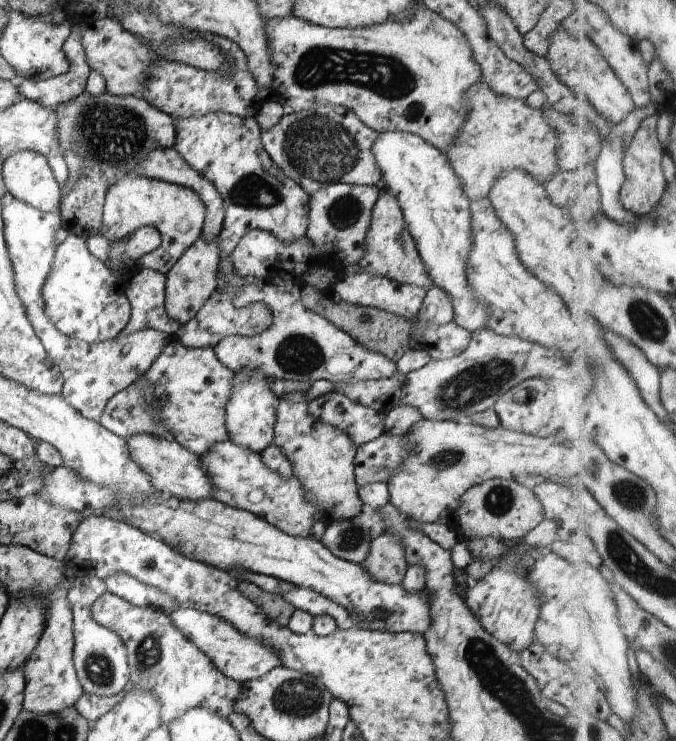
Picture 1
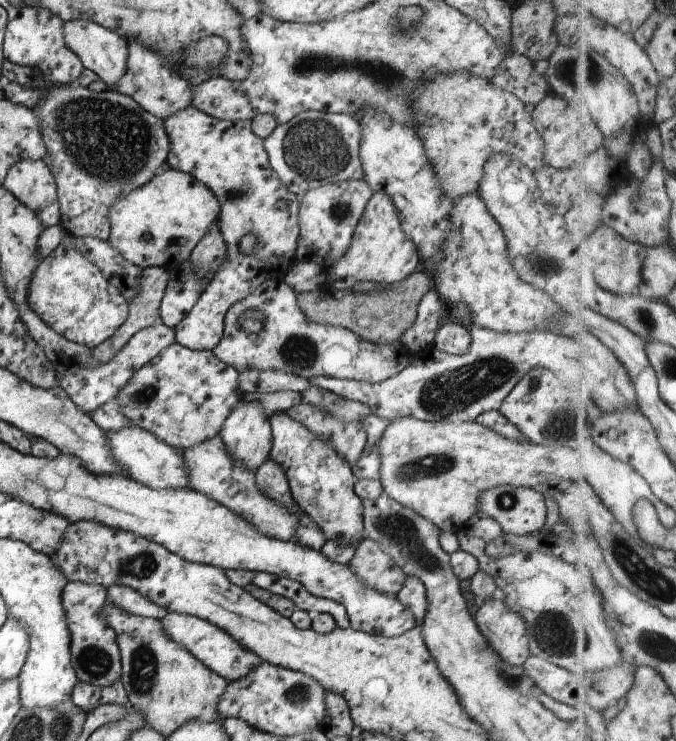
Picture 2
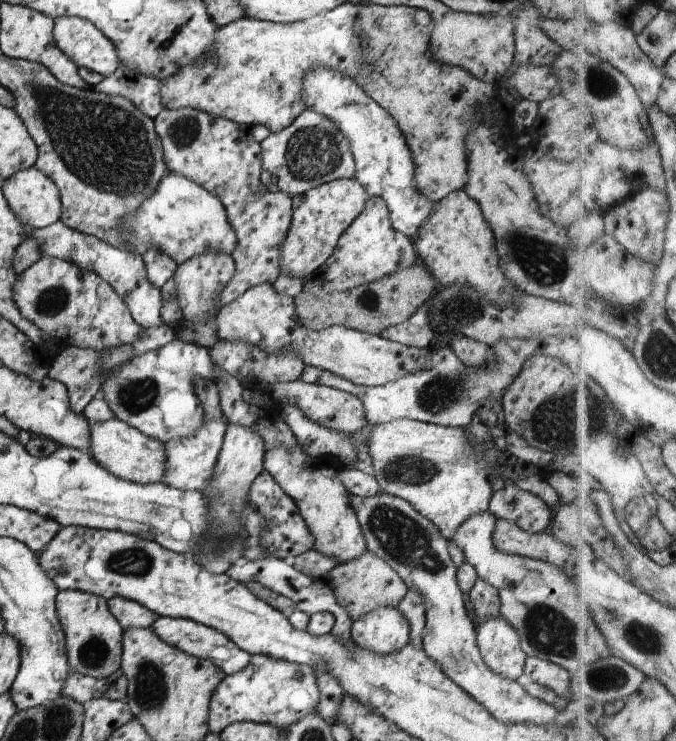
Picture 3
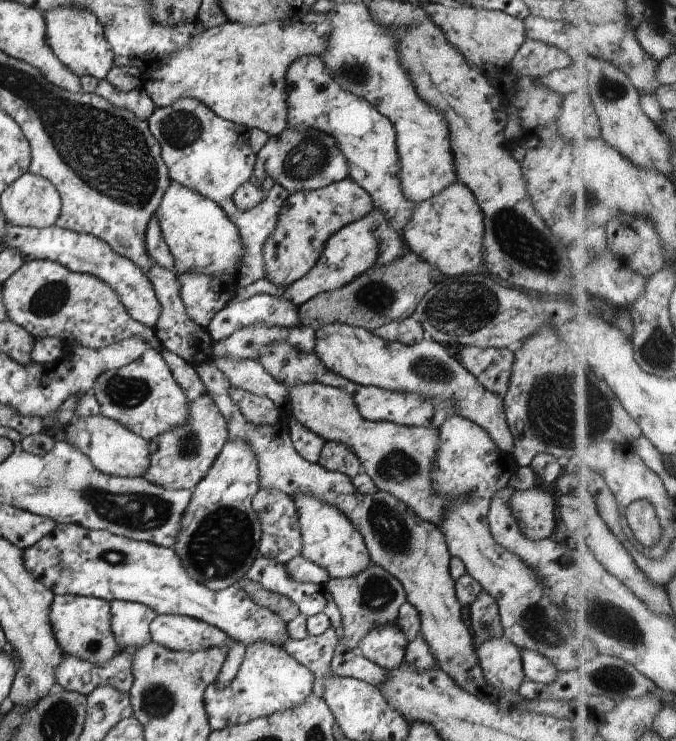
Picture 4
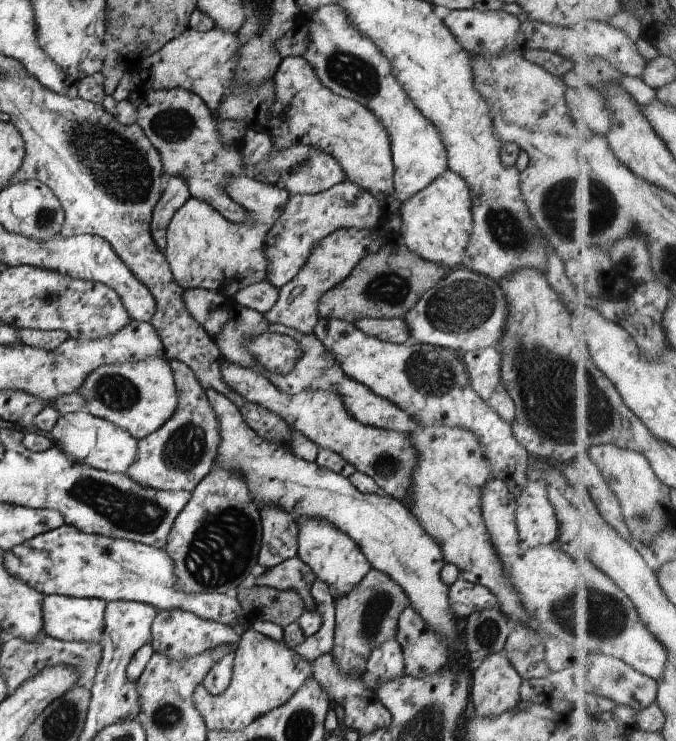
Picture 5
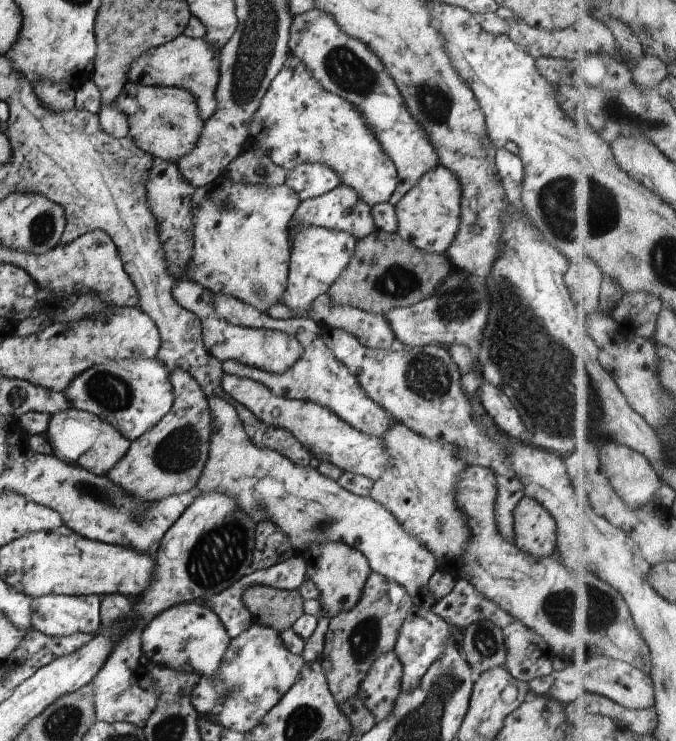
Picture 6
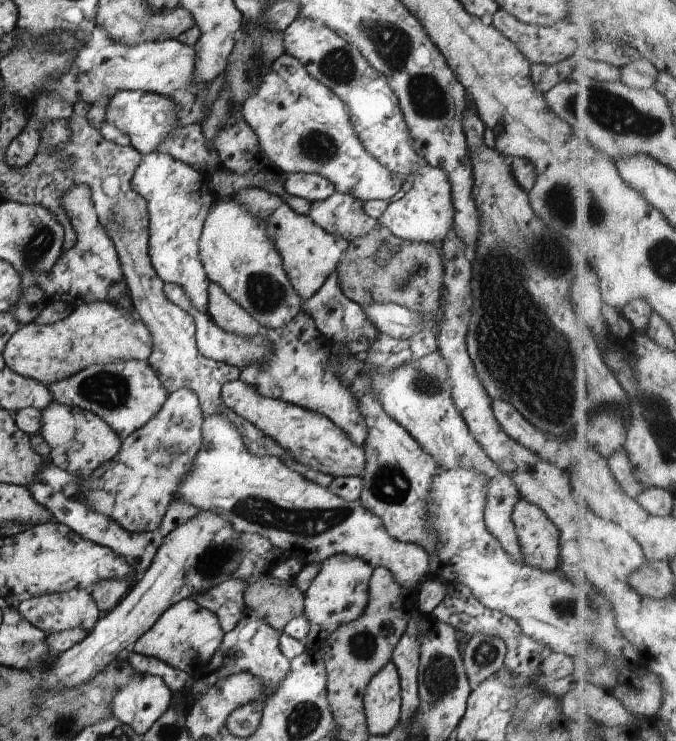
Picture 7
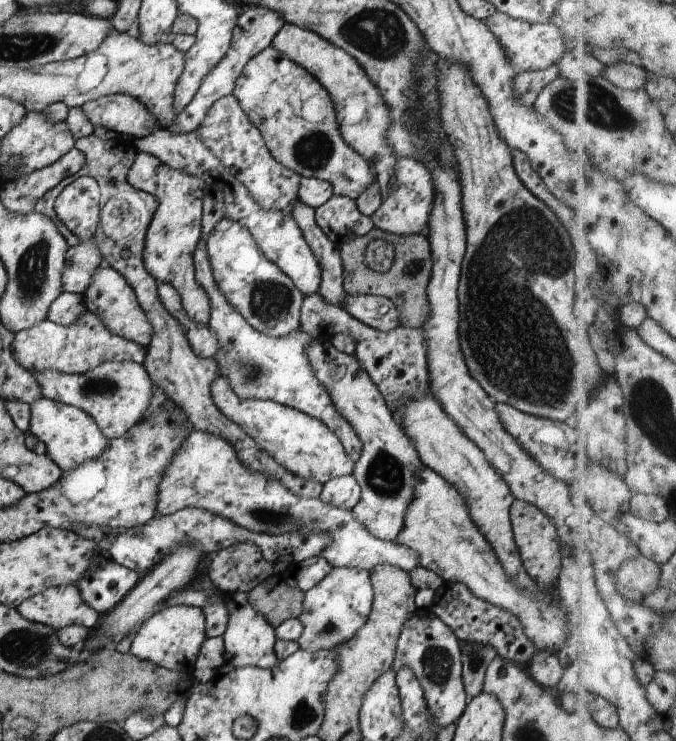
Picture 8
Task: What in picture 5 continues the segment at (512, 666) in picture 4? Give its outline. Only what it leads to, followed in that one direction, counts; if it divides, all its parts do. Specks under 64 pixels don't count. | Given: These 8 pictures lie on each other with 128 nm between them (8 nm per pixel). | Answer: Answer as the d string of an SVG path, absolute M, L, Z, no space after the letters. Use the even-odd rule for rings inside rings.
M504 651L488 656L471 675L470 711L468 713L472 711L473 715L478 718L490 718L490 716L503 716L506 712L514 710L521 701L522 682L522 678L512 668Z

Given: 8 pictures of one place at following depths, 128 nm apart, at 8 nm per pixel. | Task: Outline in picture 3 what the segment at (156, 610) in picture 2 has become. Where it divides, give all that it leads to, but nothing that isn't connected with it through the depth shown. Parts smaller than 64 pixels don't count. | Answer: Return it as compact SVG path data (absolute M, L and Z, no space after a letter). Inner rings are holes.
M120 596L109 598L107 605L114 618L120 623L122 630L136 627L152 627L159 617L158 614L152 612L143 604L120 598Z

